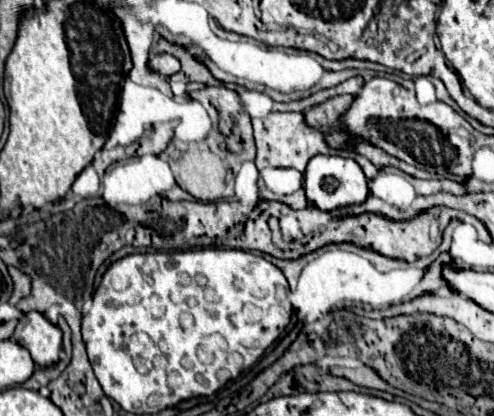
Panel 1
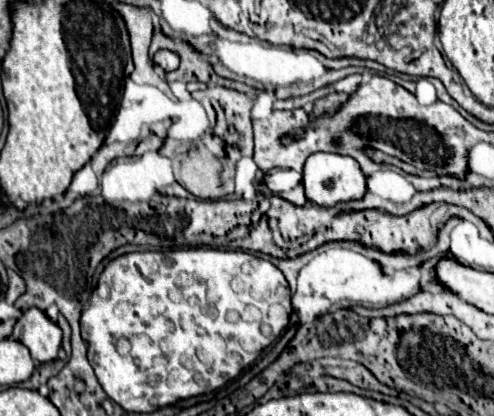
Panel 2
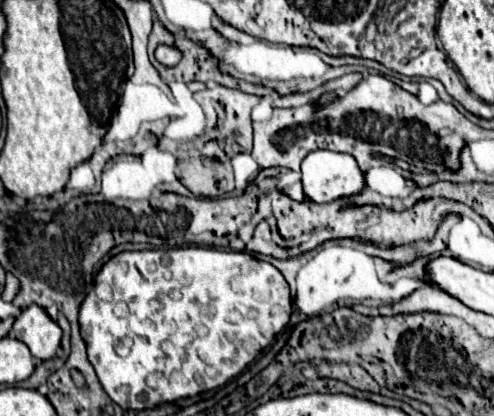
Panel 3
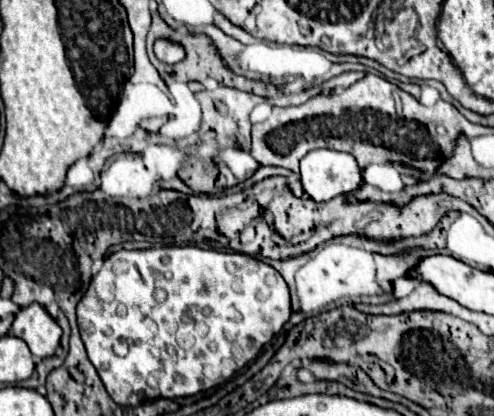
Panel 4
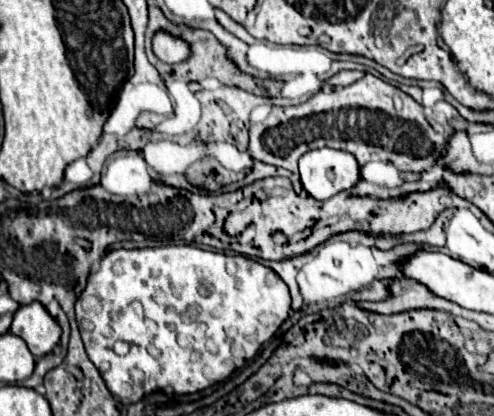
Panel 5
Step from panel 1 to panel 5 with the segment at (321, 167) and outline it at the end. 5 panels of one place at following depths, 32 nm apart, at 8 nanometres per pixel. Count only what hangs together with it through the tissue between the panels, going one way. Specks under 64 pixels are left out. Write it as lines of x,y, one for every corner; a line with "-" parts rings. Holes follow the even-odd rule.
320,148
300,158
300,178
304,190
316,200
328,200
360,182
360,166
348,152

